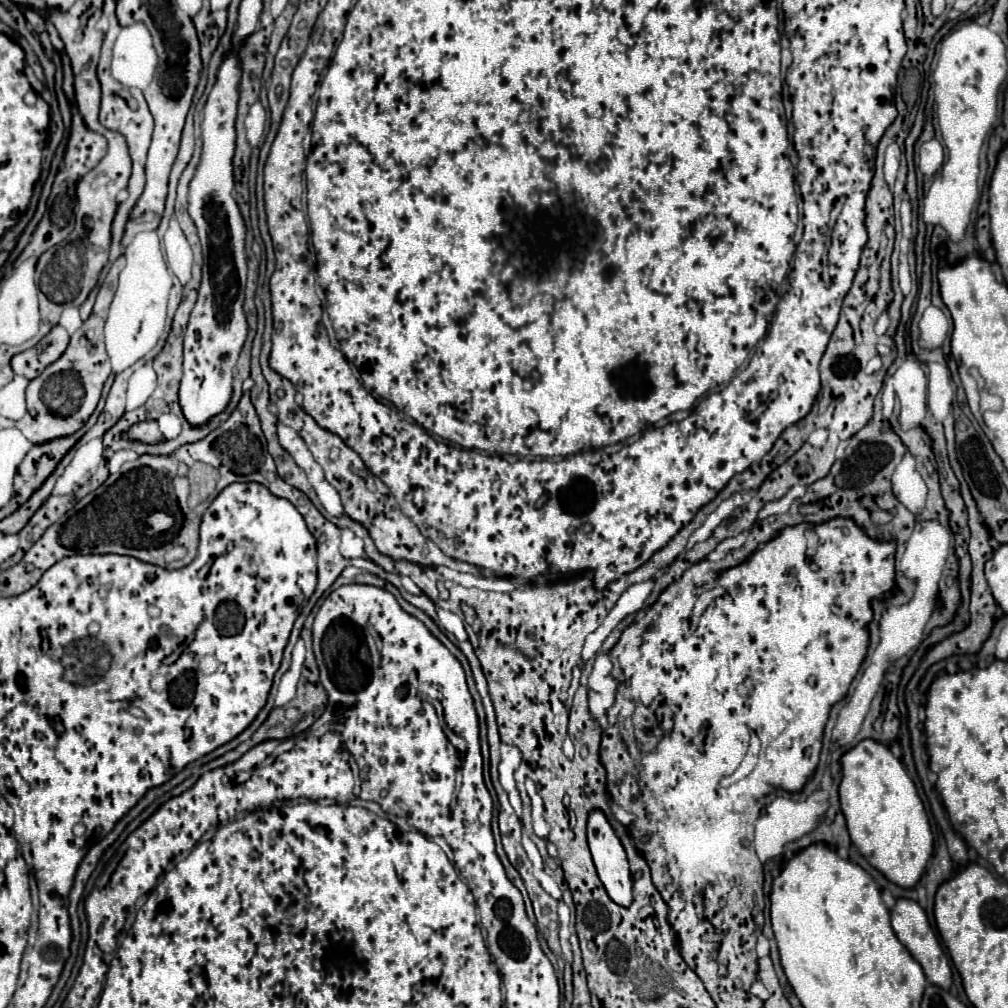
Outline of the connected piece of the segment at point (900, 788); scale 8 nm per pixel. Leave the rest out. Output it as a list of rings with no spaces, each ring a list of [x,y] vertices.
[[[863,740],[847,754],[843,754],[841,768],[843,768],[843,778],[839,784],[839,798],[841,798],[841,810],[847,820],[851,842],[857,846],[863,858],[875,870],[879,870],[889,882],[901,888],[915,888],[921,876],[925,874],[925,866],[933,854],[933,834],[913,780],[907,776],[901,762],[891,754],[891,750],[885,744],[879,744],[875,740]]]

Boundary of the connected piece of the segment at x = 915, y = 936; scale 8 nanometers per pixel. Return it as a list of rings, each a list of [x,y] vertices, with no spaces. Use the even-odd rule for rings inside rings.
[[[897,900],[895,908],[891,910],[891,926],[899,938],[899,942],[911,952],[911,956],[921,964],[927,980],[943,990],[949,990],[951,988],[951,982],[953,982],[953,976],[951,976],[951,966],[949,966],[949,958],[943,950],[943,946],[939,944],[935,932],[931,930],[929,926],[929,920],[927,920],[927,914],[923,912],[923,908],[913,902],[913,900]]]

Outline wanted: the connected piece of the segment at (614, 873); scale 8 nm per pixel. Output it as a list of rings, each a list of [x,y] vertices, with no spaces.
[[[595,810],[587,822],[587,842],[597,868],[599,880],[603,882],[609,898],[627,908],[633,902],[633,880],[629,872],[629,862],[625,850],[615,836],[611,824],[603,812]]]

